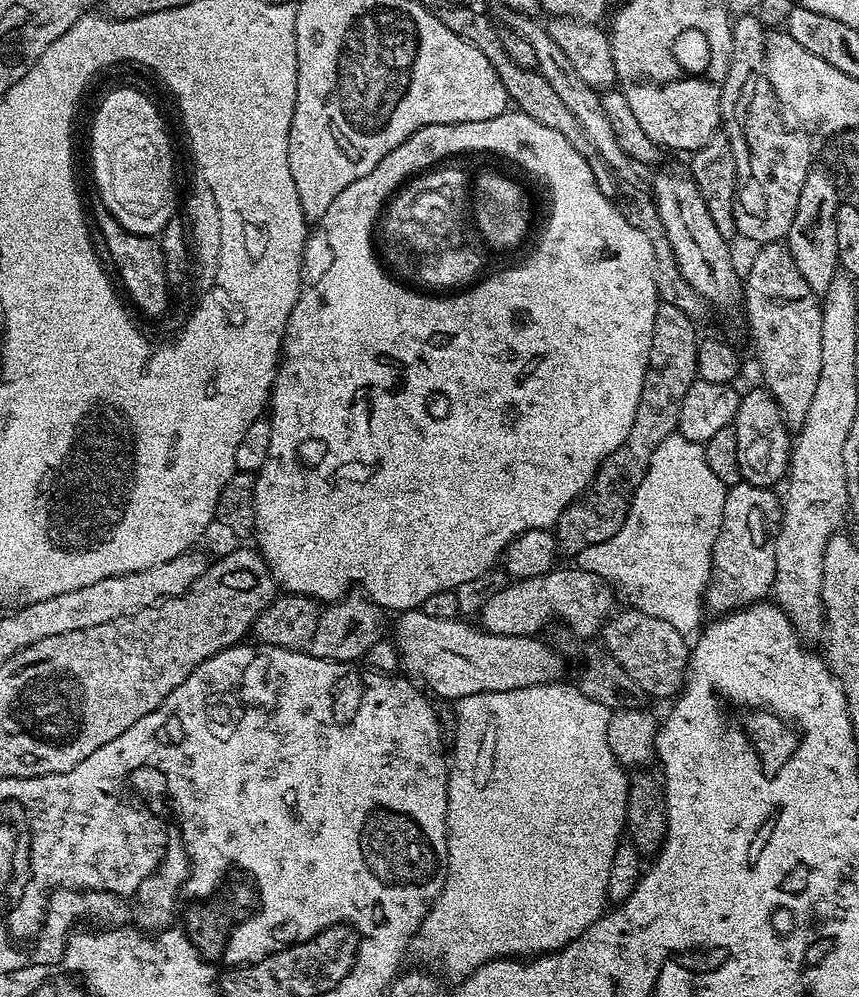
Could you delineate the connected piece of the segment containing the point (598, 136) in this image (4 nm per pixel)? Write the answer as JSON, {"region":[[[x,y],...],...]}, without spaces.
{"region":[[[508,12],[506,18],[507,27],[513,28],[518,34],[522,34],[522,38],[526,38],[526,42],[530,42],[530,46],[534,49],[534,58],[536,59],[535,70],[540,72],[543,78],[549,82],[551,89],[555,91],[563,100],[563,104],[567,105],[567,109],[578,118],[579,125],[582,126],[591,143],[598,150],[598,154],[602,156],[602,161],[606,162],[615,179],[621,185],[629,184],[632,188],[647,189],[650,184],[650,172],[645,165],[640,164],[634,158],[630,158],[630,154],[626,154],[626,150],[622,150],[622,146],[618,146],[618,138],[614,134],[613,127],[610,126],[610,118],[606,118],[606,110],[602,110],[602,102],[600,101],[601,93],[597,89],[592,88],[586,82],[582,82],[578,70],[574,70],[570,58],[566,58],[562,46],[558,46],[558,42],[554,42],[554,38],[550,38],[547,27],[539,19],[523,16],[517,12]]]}

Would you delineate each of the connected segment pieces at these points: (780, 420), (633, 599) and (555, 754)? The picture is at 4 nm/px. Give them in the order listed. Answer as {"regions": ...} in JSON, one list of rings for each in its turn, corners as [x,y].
{"regions":[[[[757,386],[741,395],[738,414],[731,428],[738,434],[738,470],[741,481],[775,489],[787,477],[794,440],[778,402],[768,393],[767,388]]],[[[678,434],[670,435],[661,442],[658,450],[654,450],[654,454],[650,454],[650,466],[646,470],[646,478],[642,478],[618,534],[611,536],[605,544],[590,546],[585,552],[579,553],[578,566],[587,572],[595,572],[596,575],[612,585],[613,589],[620,591],[621,588],[628,595],[627,603],[642,614],[650,614],[650,618],[662,618],[662,622],[670,622],[670,626],[674,626],[674,630],[679,632],[695,633],[701,627],[700,619],[706,616],[704,591],[708,589],[708,581],[712,579],[712,551],[714,550],[714,542],[718,538],[718,530],[722,526],[722,510],[726,506],[727,493],[728,489],[724,487],[722,482],[718,482],[718,478],[710,471],[710,466],[706,463],[704,445],[690,442],[690,438],[682,438]]],[[[557,682],[555,684],[539,684],[529,688],[519,688],[518,690],[506,690],[505,692],[483,692],[462,698],[455,705],[456,713],[456,738],[450,748],[450,763],[448,766],[448,813],[446,814],[446,826],[448,827],[448,855],[446,857],[446,867],[444,869],[444,885],[440,891],[440,896],[428,909],[426,918],[420,923],[418,933],[418,944],[420,940],[420,952],[424,956],[429,956],[432,960],[440,960],[440,964],[455,978],[463,978],[478,970],[488,960],[497,958],[531,958],[543,956],[549,952],[557,952],[559,948],[564,948],[574,938],[578,938],[583,932],[595,922],[599,916],[603,916],[606,911],[606,882],[610,879],[610,858],[614,858],[614,850],[622,843],[622,837],[626,832],[628,819],[626,818],[626,794],[628,793],[629,773],[614,758],[610,746],[606,742],[606,726],[610,709],[602,706],[602,702],[594,702],[594,698],[586,698],[586,694],[580,692],[579,687],[568,685],[568,682]]]]}

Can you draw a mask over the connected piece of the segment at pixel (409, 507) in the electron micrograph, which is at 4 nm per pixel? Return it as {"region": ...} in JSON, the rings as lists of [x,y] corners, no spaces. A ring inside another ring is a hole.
{"region":[[[506,110],[498,118],[490,118],[486,122],[431,124],[422,130],[418,130],[410,138],[406,138],[406,142],[402,142],[402,146],[390,150],[390,154],[386,154],[386,158],[382,158],[382,162],[378,162],[378,166],[374,166],[374,170],[370,170],[370,174],[366,174],[366,178],[358,178],[358,182],[346,186],[346,190],[342,190],[342,194],[338,194],[338,198],[334,198],[334,202],[330,202],[330,210],[326,210],[326,214],[322,214],[322,218],[315,221],[314,227],[309,231],[308,241],[304,243],[304,270],[300,273],[300,300],[294,306],[284,331],[284,347],[280,357],[280,366],[276,369],[276,380],[272,383],[270,393],[270,419],[272,421],[270,454],[266,454],[266,462],[259,472],[255,473],[256,526],[254,537],[256,536],[256,541],[254,541],[254,544],[260,556],[266,562],[270,574],[285,593],[308,596],[317,602],[331,602],[349,595],[355,589],[352,588],[355,584],[361,584],[365,588],[361,589],[366,593],[368,599],[374,601],[375,604],[379,604],[385,610],[393,608],[393,613],[399,614],[408,612],[412,608],[420,608],[426,602],[426,598],[430,598],[431,595],[439,592],[451,592],[458,586],[462,586],[462,582],[471,582],[473,578],[478,578],[482,574],[493,571],[497,567],[498,561],[503,557],[504,548],[507,544],[514,538],[521,536],[526,530],[551,529],[557,518],[562,514],[562,510],[566,510],[566,506],[570,506],[570,502],[575,500],[577,496],[582,495],[586,486],[592,483],[602,461],[610,454],[614,454],[614,450],[618,450],[618,446],[622,446],[622,442],[626,442],[638,414],[638,398],[642,398],[642,386],[646,378],[648,359],[650,358],[650,342],[654,338],[654,314],[661,304],[659,292],[656,289],[657,275],[654,249],[649,239],[642,234],[642,231],[631,224],[627,215],[623,211],[619,212],[611,204],[613,201],[609,197],[601,195],[599,188],[588,188],[588,176],[592,172],[588,167],[585,167],[582,155],[572,156],[574,148],[567,144],[566,138],[552,129],[548,132],[540,132],[540,127],[543,126],[540,122],[524,124],[526,117],[528,117],[527,114],[522,111]],[[460,148],[496,148],[496,152],[512,156],[512,160],[520,160],[520,164],[525,164],[524,168],[533,168],[534,174],[539,176],[539,179],[545,185],[548,183],[546,196],[547,199],[548,196],[552,199],[552,213],[548,216],[548,225],[545,226],[540,241],[531,249],[532,260],[528,260],[528,264],[524,264],[524,268],[516,268],[516,272],[504,272],[504,276],[496,276],[496,280],[488,280],[488,284],[484,284],[484,288],[476,288],[476,292],[471,292],[469,296],[460,296],[460,300],[420,300],[420,296],[408,296],[408,292],[400,292],[400,288],[388,284],[388,280],[384,280],[384,276],[380,276],[376,264],[372,264],[372,252],[368,252],[370,226],[375,220],[381,219],[383,212],[380,211],[383,210],[384,203],[391,198],[392,191],[407,176],[408,179],[415,177],[416,171],[422,165],[428,164],[428,160],[436,160],[436,156],[444,156],[444,152],[457,152]]]}

